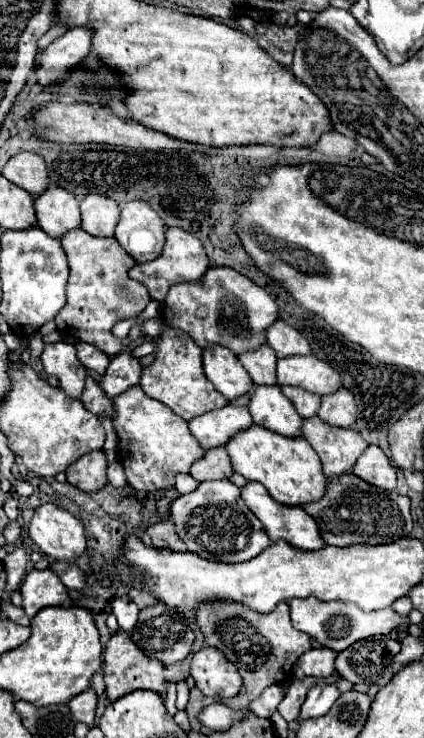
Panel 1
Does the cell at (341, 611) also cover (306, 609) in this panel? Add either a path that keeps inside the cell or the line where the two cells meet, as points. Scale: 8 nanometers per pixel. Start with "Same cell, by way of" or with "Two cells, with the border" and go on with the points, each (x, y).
Same cell, by way of (323, 609)

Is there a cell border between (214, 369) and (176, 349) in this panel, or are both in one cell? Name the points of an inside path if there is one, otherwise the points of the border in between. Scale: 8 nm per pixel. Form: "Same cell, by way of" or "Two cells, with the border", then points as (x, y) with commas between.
Two cells, with the border (202, 349), (202, 363), (205, 376), (229, 401)

